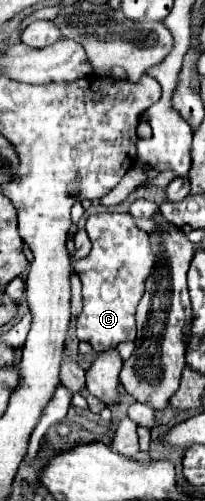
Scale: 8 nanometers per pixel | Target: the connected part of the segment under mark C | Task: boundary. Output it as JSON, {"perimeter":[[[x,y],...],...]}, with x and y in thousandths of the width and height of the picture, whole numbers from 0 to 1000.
{"perimeter":[[[483,425],[424,437],[424,469],[454,485],[444,505],[356,525],[356,541],[385,549],[405,565],[405,621],[376,633],[376,673],[385,681],[424,681],[473,705],[571,693],[590,681],[649,681],[663,673],[659,625],[668,605],[707,577],[707,557],[746,541],[746,501],[727,489],[727,469],[659,449],[659,437],[629,425]]]}

